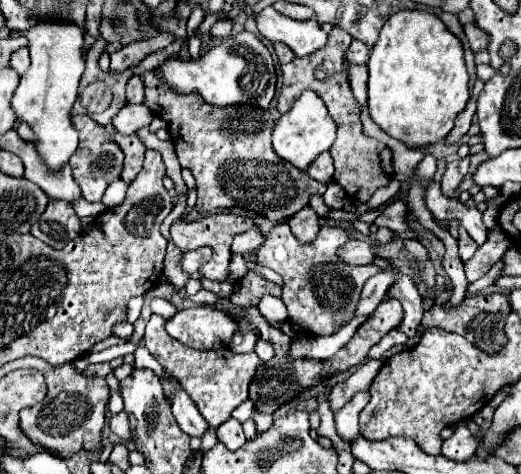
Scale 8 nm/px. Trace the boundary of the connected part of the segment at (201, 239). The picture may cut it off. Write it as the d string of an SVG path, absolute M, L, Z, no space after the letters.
M214 212L214 214L204 214L202 218L198 220L176 220L172 226L170 226L170 238L172 238L172 244L180 250L180 252L188 252L188 250L196 250L200 246L212 246L214 248L214 256L208 264L204 264L198 272L208 278L208 280L218 280L218 282L226 282L228 276L230 276L230 258L232 258L232 240L236 234L240 232L246 232L254 226L254 220L248 218L248 216L242 216L242 214L232 214L232 212Z

